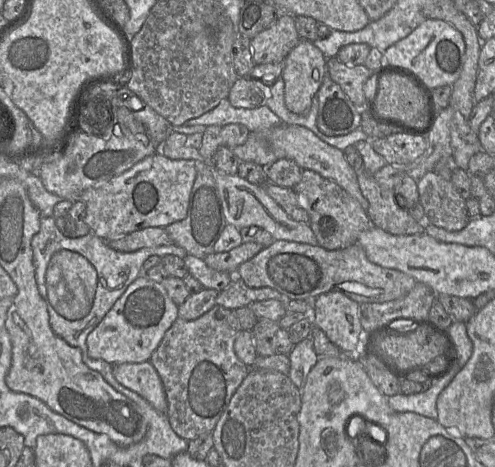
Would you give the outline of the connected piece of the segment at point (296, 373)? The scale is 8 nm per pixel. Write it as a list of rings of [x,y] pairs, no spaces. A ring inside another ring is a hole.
[[[308,337],[295,344],[288,356],[290,359],[288,376],[300,390],[301,394],[309,372],[319,359],[319,356],[314,350],[312,338]]]

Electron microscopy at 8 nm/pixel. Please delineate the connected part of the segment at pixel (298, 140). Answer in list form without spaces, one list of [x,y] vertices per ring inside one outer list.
[[[283,123],[267,131],[251,132],[243,145],[231,149],[241,161],[253,162],[263,167],[268,167],[282,158],[290,159],[303,170],[313,170],[334,181],[356,198],[365,210],[368,209],[369,203],[360,190],[357,173],[348,163],[344,151],[322,141],[304,126]]]

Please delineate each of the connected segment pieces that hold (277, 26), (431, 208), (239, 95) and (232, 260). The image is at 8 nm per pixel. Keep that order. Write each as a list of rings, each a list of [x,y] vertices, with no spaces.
[[[282,13],[274,24],[251,39],[253,61],[256,65],[284,61],[300,40],[295,16]]]
[[[429,171],[417,183],[420,203],[426,215],[425,223],[448,231],[459,231],[466,227],[471,219],[466,200],[451,180]]]
[[[239,77],[230,89],[227,99],[233,107],[253,109],[265,105],[270,97],[270,86]]]
[[[247,242],[242,243],[240,246],[228,252],[213,252],[207,255],[203,260],[214,270],[234,273],[235,275],[241,264],[253,258],[264,248],[265,247],[260,243]]]

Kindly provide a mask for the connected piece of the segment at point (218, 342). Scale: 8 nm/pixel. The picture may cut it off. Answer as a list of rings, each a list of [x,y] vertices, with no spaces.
[[[216,304],[195,320],[187,321],[178,317],[151,355],[149,362],[161,378],[167,399],[166,416],[171,428],[179,437],[191,441],[201,435],[212,433],[233,394],[248,375],[251,368],[246,366],[234,351],[234,343],[240,331],[235,311]]]

